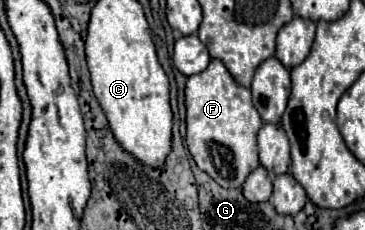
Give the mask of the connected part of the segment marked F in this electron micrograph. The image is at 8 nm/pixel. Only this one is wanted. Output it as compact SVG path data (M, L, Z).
M212 60L204 72L188 78L186 82L186 144L196 166L204 170L222 188L242 188L248 174L254 168L258 168L260 162L258 162L256 134L262 126L264 122L252 104L250 90L238 86L222 62Z

